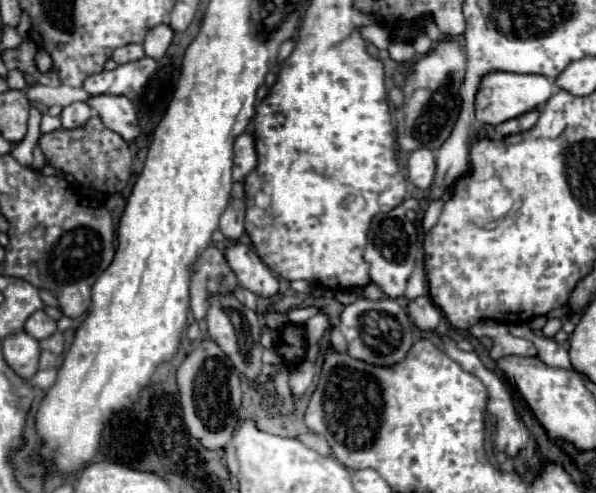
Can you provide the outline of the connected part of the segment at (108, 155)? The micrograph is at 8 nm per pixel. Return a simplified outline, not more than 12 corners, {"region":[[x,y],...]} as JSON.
{"region":[[98,115],[40,137],[46,161],[104,195],[130,179],[130,147]]}

